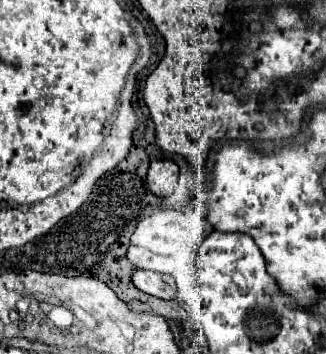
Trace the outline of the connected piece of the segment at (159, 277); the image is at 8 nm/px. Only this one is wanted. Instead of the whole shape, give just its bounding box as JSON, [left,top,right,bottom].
[132,269,176,299]

